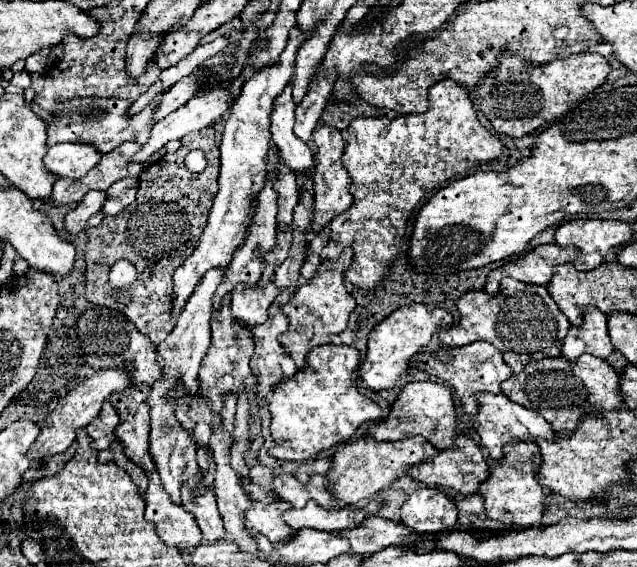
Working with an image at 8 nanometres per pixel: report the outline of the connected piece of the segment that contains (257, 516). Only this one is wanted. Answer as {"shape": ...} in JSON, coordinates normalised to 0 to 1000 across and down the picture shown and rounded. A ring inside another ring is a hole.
{"shape":[[[396,882],[396,885],[399,885],[396,899],[386,903],[386,928],[389,931],[418,945],[427,959],[433,959],[433,956],[440,959],[446,952],[455,952],[465,942],[462,931],[452,931],[452,924],[446,924],[446,917],[440,917],[443,903],[455,899],[458,889],[440,885],[440,882],[433,882],[430,889],[411,889],[402,882]]]}

